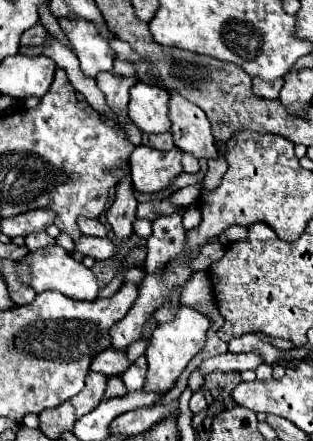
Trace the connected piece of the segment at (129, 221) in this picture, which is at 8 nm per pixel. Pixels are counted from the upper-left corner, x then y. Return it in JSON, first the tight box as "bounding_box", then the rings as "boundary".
{"bounding_box":[107,175,137,241],"boundary":[[[125,175],[121,179],[121,183],[117,185],[117,195],[113,205],[107,211],[107,221],[113,227],[117,239],[125,241],[133,235],[133,221],[135,221],[135,207],[137,201],[133,197],[133,185],[131,185],[131,177]]]}

